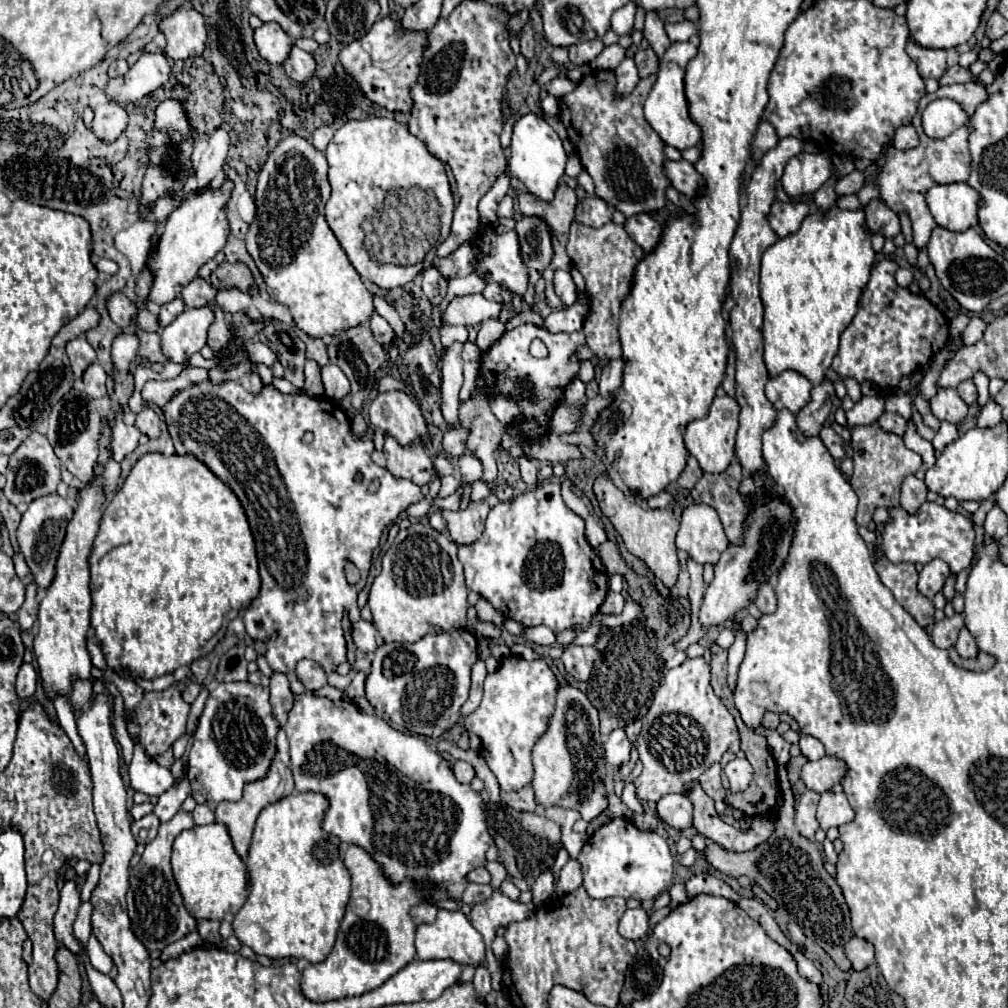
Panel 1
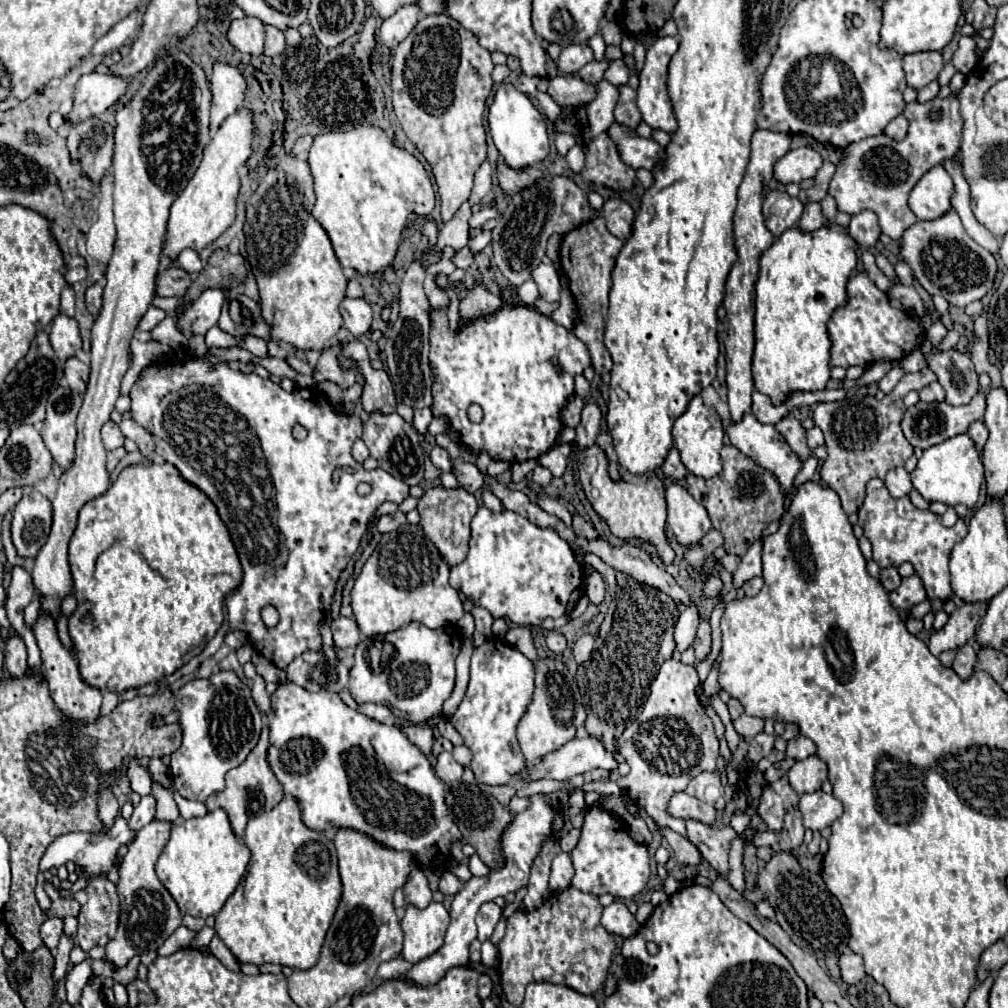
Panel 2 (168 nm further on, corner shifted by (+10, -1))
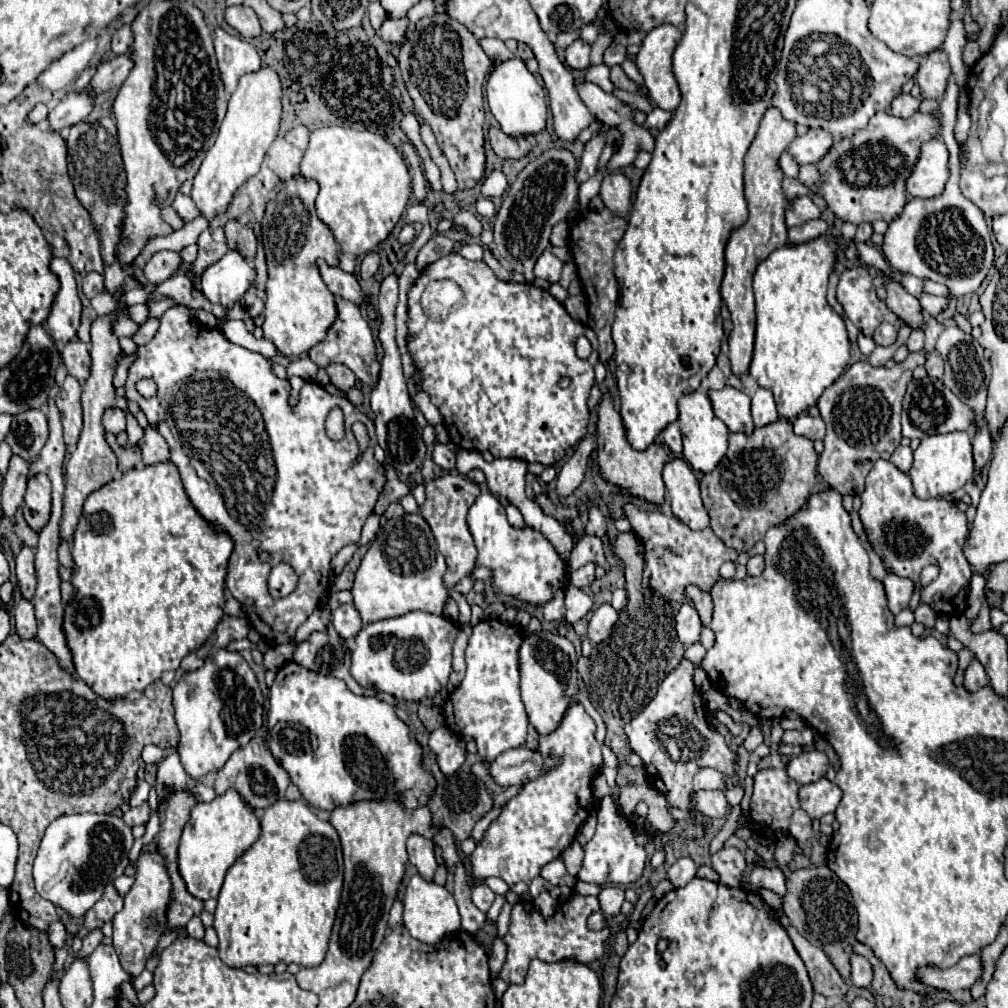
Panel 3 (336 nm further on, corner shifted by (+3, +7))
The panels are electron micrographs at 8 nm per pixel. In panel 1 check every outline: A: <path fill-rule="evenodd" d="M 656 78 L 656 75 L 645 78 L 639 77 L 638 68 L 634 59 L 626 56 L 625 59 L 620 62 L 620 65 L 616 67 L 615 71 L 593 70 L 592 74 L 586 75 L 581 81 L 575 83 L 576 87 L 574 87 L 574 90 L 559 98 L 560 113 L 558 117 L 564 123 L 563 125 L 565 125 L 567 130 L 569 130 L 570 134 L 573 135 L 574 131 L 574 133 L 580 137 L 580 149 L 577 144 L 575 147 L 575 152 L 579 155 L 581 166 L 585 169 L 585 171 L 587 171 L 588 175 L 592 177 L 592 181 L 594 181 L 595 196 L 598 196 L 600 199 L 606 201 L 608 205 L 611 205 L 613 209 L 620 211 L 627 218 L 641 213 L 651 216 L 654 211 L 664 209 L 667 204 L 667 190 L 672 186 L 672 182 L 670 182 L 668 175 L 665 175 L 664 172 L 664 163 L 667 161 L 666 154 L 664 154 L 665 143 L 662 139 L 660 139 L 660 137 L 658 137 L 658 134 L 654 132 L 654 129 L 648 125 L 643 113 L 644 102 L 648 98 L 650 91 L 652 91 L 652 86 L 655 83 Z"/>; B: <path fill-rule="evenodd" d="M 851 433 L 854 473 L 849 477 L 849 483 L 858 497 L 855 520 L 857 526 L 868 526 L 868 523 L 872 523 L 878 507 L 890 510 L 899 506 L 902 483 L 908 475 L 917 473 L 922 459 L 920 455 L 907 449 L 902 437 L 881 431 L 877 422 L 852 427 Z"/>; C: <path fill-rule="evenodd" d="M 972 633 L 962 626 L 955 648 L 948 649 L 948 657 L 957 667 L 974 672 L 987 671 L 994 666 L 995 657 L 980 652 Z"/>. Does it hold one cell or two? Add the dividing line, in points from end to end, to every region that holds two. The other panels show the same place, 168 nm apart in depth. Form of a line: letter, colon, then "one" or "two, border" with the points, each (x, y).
A: two, border (615, 71), (616, 90), (620, 94), (630, 92), (641, 78)
B: one
C: two, border (955, 647), (955, 650), (965, 658), (972, 658), (979, 651)

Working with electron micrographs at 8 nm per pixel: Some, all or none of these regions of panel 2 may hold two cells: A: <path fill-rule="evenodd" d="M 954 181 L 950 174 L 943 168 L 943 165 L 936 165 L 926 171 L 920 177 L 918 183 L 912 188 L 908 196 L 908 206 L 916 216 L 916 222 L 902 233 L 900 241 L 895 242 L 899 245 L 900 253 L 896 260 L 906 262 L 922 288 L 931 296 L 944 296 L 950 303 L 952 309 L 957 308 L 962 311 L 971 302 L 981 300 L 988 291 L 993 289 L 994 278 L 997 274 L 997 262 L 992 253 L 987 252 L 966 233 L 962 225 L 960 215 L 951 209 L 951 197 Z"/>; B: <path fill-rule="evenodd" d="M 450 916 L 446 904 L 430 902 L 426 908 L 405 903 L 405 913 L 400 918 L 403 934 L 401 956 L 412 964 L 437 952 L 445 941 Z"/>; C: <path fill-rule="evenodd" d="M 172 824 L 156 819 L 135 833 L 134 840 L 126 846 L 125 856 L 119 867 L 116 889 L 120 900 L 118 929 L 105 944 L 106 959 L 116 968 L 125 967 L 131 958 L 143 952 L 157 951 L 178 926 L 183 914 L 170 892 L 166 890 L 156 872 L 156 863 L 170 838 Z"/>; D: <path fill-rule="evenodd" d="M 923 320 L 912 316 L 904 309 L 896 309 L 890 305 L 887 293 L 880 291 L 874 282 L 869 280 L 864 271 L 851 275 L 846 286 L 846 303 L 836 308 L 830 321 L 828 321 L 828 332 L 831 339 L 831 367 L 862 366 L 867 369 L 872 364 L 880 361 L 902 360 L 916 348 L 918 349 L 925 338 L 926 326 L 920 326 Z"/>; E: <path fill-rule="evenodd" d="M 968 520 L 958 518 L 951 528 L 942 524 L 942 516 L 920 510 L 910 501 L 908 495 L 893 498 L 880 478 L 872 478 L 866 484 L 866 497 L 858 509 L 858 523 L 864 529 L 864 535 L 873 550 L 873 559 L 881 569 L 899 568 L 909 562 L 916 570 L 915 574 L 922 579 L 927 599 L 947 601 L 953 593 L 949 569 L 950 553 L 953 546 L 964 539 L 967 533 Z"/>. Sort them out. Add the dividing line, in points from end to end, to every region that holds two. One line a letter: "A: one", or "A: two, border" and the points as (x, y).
A: two, border (951, 209), (948, 209), (934, 219), (916, 219)
B: one
C: one
D: one
E: one

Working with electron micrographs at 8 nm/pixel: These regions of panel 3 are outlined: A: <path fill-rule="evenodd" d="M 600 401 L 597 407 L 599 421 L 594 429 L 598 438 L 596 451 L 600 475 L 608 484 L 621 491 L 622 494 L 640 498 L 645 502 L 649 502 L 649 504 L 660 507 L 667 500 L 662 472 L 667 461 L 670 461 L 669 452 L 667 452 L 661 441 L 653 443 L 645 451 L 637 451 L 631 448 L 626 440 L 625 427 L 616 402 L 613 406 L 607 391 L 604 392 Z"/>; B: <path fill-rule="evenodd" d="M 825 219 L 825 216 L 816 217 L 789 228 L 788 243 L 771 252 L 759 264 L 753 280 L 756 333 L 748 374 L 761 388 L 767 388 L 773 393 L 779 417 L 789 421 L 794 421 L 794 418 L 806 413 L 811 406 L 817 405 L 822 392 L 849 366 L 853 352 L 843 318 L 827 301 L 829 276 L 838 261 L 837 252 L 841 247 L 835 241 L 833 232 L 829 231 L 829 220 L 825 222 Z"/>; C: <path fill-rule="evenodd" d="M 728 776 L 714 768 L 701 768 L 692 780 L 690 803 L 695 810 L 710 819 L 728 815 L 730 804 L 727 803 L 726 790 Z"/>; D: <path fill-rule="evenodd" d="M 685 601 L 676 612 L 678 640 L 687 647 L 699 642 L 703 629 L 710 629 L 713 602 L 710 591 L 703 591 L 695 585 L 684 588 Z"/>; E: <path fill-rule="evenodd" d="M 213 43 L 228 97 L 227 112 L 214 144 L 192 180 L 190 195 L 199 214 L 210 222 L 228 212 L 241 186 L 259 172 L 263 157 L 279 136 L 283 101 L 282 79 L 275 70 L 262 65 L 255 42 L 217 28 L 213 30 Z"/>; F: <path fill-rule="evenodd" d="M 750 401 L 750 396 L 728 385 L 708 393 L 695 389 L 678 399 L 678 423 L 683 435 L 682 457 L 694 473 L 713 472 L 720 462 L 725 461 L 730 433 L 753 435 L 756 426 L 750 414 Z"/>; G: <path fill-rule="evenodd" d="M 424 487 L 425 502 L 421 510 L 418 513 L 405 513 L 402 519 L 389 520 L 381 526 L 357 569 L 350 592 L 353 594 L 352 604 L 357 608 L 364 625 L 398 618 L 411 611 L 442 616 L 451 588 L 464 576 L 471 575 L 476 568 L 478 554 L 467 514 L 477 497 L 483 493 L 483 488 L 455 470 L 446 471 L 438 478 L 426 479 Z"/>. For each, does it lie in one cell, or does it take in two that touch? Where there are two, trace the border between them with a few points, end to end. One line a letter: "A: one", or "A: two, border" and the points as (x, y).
A: one
B: two, border (829, 231), (800, 243), (788, 243)
C: two, border (724, 790), (698, 789), (692, 791)
D: two, border (686, 602), (696, 610), (701, 623), (705, 627)
E: two, border (263, 66), (256, 71), (245, 74), (228, 97)
F: two, border (708, 393), (714, 414), (730, 432)
G: two, border (419, 512), (430, 528), (430, 532), (446, 563), (443, 582), (449, 590)

